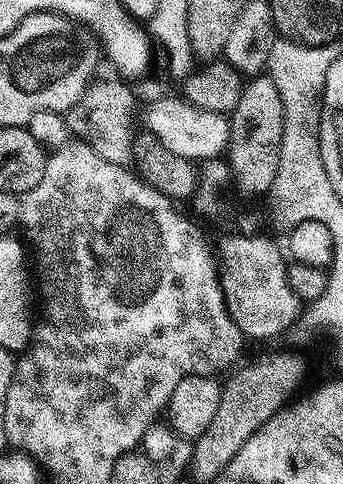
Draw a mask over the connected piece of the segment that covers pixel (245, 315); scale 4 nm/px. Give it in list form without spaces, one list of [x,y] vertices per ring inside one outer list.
[[[233,232],[227,233],[227,238],[222,238],[218,242],[218,250],[216,246],[216,262],[220,267],[220,285],[222,288],[222,296],[226,301],[226,310],[230,313],[230,319],[236,324],[236,328],[240,328],[240,332],[247,338],[274,338],[277,334],[282,334],[290,325],[297,323],[300,318],[300,303],[296,292],[292,292],[292,284],[288,284],[288,272],[286,271],[288,265],[287,255],[273,242],[270,238],[262,238],[261,233],[257,234],[235,234]]]

